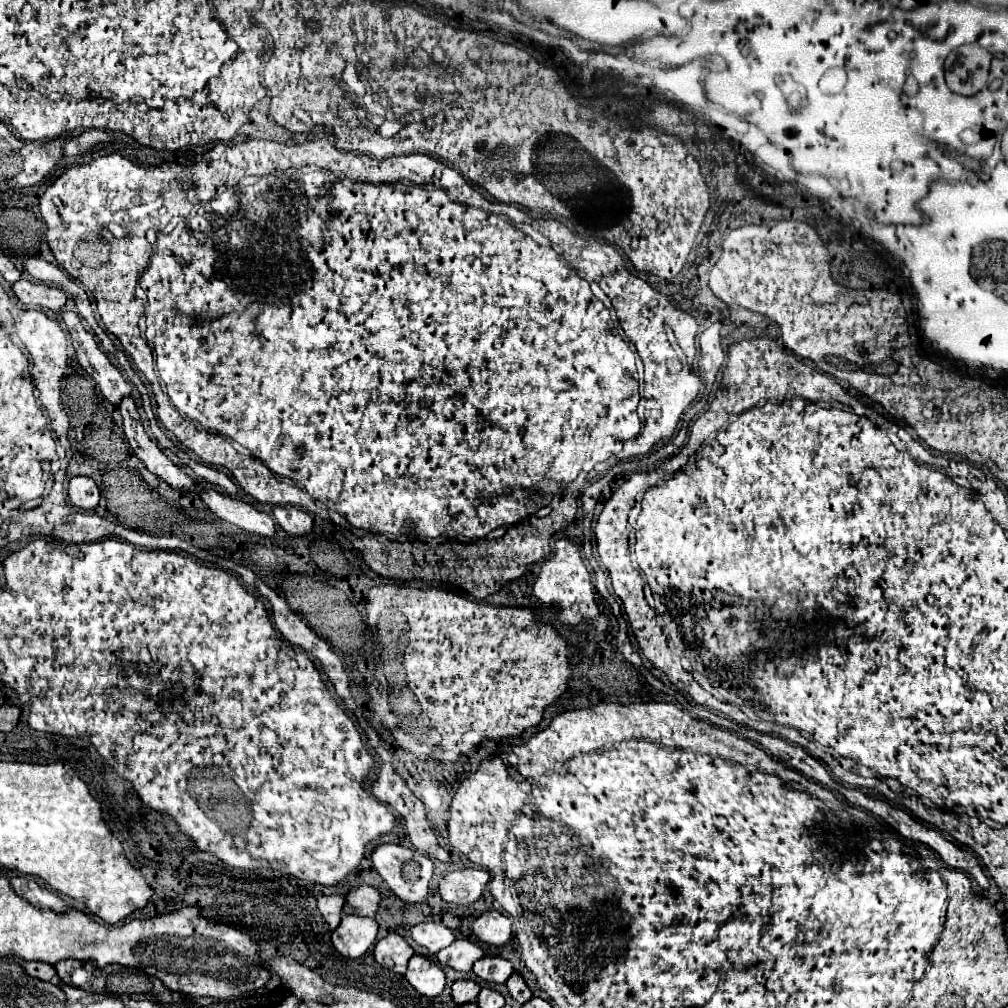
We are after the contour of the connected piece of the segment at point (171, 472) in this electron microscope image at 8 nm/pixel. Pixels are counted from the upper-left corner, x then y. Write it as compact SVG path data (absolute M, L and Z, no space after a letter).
M124 398L124 402L118 406L120 408L120 414L124 418L124 434L134 450L134 454L144 462L144 466L160 476L164 482L168 482L174 490L180 490L180 492L188 492L188 494L194 494L196 486L194 486L194 480L184 474L158 446L154 440L150 440L140 424L140 416L138 416L138 410L136 410L136 404L132 398Z

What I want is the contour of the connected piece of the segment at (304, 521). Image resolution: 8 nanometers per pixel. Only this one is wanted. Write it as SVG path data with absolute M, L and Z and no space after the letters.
M276 506L274 520L292 536L308 536L314 532L314 518L296 506Z

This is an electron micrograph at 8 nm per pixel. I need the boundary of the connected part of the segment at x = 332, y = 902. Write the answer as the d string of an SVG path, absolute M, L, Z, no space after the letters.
M320 896L318 898L318 910L324 916L324 920L328 922L330 930L336 930L336 926L340 924L342 918L342 906L344 906L344 896Z

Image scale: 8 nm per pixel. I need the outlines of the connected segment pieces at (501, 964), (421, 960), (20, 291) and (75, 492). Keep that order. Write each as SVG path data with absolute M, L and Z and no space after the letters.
M484 956L478 962L474 962L474 974L490 984L506 984L512 972L512 964L502 956Z
M414 954L408 962L406 980L426 998L436 998L444 990L444 972L438 968L438 964L430 956Z
M20 280L12 286L16 298L28 308L46 308L46 310L62 310L66 306L66 294L58 288L48 288L44 284L34 284L30 280Z
M76 476L68 484L68 496L70 496L70 502L74 506L84 508L84 510L90 510L90 508L96 508L98 506L100 490L98 490L98 486L96 486L96 482L92 478Z

